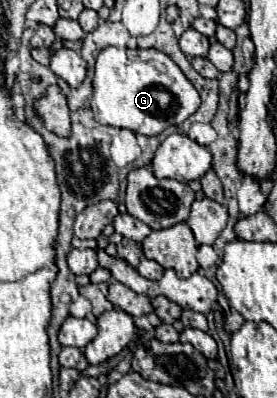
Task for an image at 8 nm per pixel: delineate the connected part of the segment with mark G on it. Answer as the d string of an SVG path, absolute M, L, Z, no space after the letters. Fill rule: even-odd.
M105 48L97 56L93 76L93 108L97 122L127 128L143 136L157 136L165 128L181 124L197 112L199 92L185 78L181 68L157 48Z

